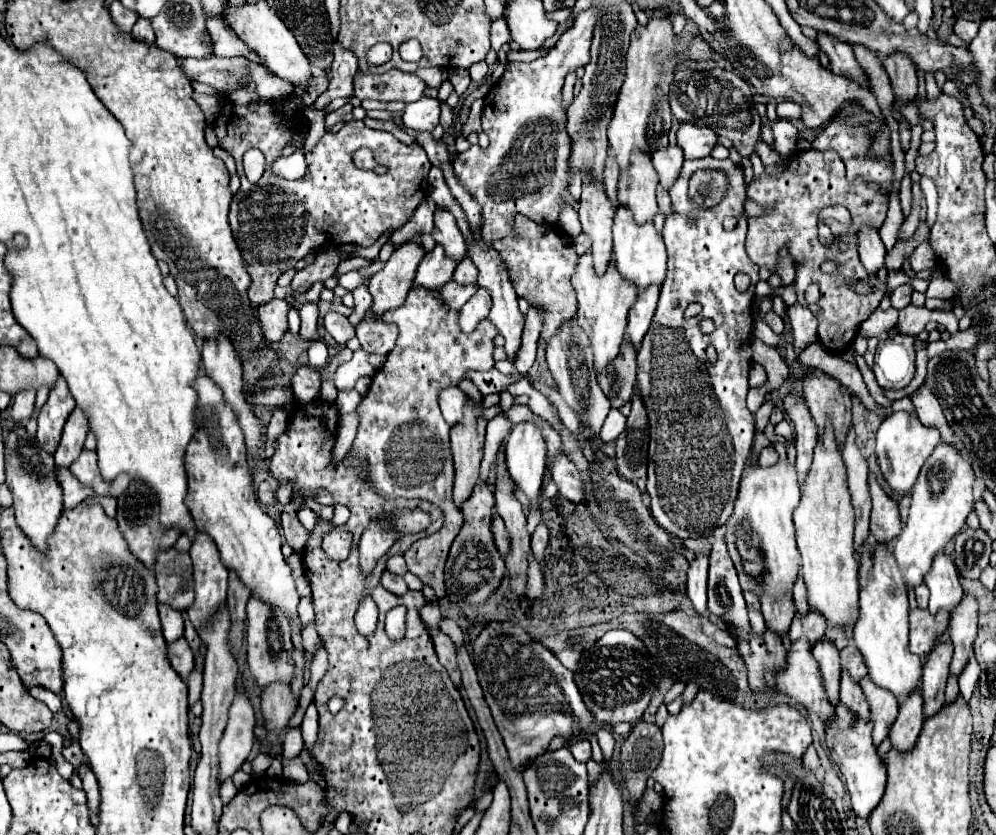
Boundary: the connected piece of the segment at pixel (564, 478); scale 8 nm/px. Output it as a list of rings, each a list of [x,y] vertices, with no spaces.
[[[566,455],[556,457],[556,463],[552,467],[552,481],[556,481],[560,495],[564,499],[568,499],[572,503],[584,503],[586,501],[584,481],[580,477],[580,471]]]

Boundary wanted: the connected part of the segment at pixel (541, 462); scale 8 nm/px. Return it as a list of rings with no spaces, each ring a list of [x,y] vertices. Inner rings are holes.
[[[524,421],[512,427],[506,439],[506,465],[516,487],[536,503],[546,469],[546,441],[536,423]]]

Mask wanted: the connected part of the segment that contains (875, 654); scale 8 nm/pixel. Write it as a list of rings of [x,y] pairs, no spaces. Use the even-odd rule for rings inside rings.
[[[862,543],[860,555],[860,605],[858,619],[852,627],[856,647],[866,659],[868,675],[872,681],[896,695],[902,703],[916,687],[920,687],[922,665],[920,657],[910,653],[908,592],[896,557],[886,543]]]

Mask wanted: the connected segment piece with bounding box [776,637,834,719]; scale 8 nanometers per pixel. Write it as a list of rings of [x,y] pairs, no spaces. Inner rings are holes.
[[[804,637],[790,645],[786,667],[776,675],[776,687],[788,697],[800,701],[808,711],[816,711],[820,719],[830,719],[834,715],[820,667],[812,655],[812,645]]]

